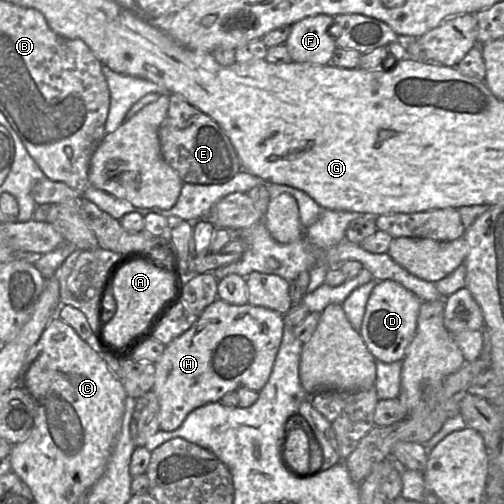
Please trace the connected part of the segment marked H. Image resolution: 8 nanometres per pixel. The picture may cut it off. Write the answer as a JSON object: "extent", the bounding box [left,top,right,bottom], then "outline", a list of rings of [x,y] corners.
{"extent":[152,299,284,431],"outline":[[[216,299],[213,303],[207,306],[199,315],[197,321],[182,335],[175,338],[172,342],[165,346],[161,357],[155,362],[155,379],[152,391],[156,395],[159,402],[159,426],[163,431],[174,431],[181,426],[186,416],[196,408],[204,406],[208,403],[219,402],[220,399],[227,393],[236,391],[239,388],[247,388],[253,391],[261,390],[269,379],[274,361],[279,350],[283,337],[284,321],[283,316],[276,311],[265,307],[253,306],[251,304],[233,305],[224,302],[221,299]]]}

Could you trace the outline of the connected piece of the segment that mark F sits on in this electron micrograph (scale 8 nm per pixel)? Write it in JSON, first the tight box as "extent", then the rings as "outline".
{"extent":[285,14,335,65],"outline":[[[326,14],[307,16],[291,26],[285,46],[293,62],[326,65],[331,63],[335,39],[329,27],[333,17]]]}

